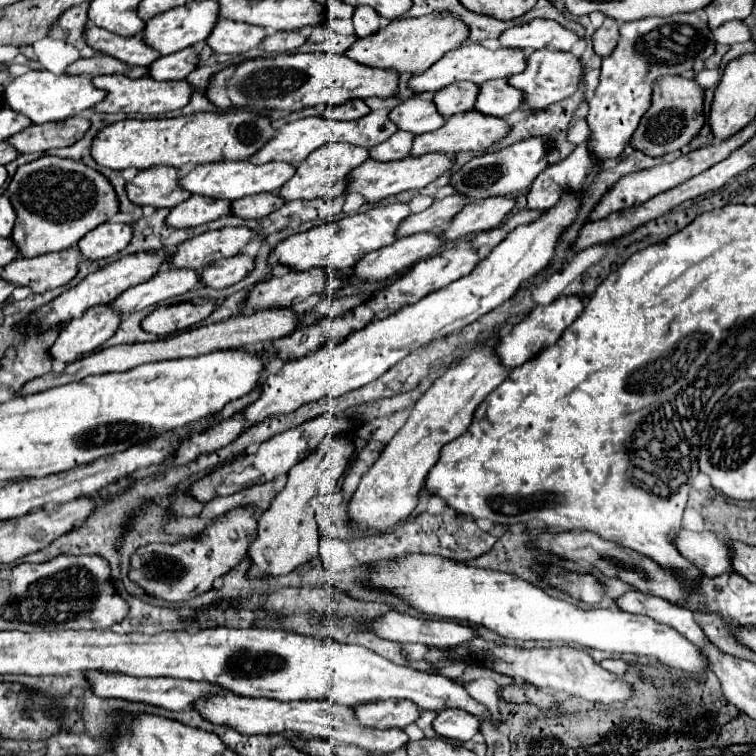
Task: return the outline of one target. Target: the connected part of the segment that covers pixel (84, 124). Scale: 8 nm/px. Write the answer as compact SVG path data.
M67 117L63 121L51 121L51 123L43 123L43 125L29 125L27 129L23 129L21 133L13 135L9 139L9 145L17 149L17 153L45 153L53 147L69 147L73 145L77 139L81 139L81 135L89 129L89 121L83 117Z

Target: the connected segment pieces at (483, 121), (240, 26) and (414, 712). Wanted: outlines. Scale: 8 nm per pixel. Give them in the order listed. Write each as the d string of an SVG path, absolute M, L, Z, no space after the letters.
M479 111L459 113L459 115L447 117L443 127L435 129L435 131L429 131L429 133L423 133L423 135L417 135L413 139L413 147L411 147L409 155L413 155L413 157L425 155L425 153L455 155L459 151L477 151L477 153L483 153L483 151L487 151L491 147L491 143L501 141L507 133L509 133L509 125L503 119L499 119L499 117L487 117L487 115L481 115Z
M219 17L211 35L207 37L207 45L213 49L213 53L243 53L251 47L257 47L263 39L263 27Z
M389 699L377 703L365 703L355 709L355 715L361 725L375 729L405 729L409 723L419 719L419 709L413 701Z

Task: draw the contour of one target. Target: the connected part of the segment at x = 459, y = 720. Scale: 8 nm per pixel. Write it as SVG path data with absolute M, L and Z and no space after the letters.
M445 709L433 721L433 727L439 735L463 735L463 737L445 737L453 741L469 741L479 731L481 719L463 711L463 709Z

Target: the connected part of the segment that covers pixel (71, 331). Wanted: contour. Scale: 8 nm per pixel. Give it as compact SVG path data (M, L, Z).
M97 305L85 311L83 317L71 319L59 331L53 347L49 349L51 361L73 363L75 359L89 355L101 347L113 331L117 331L121 319L113 311L105 311L105 305Z

